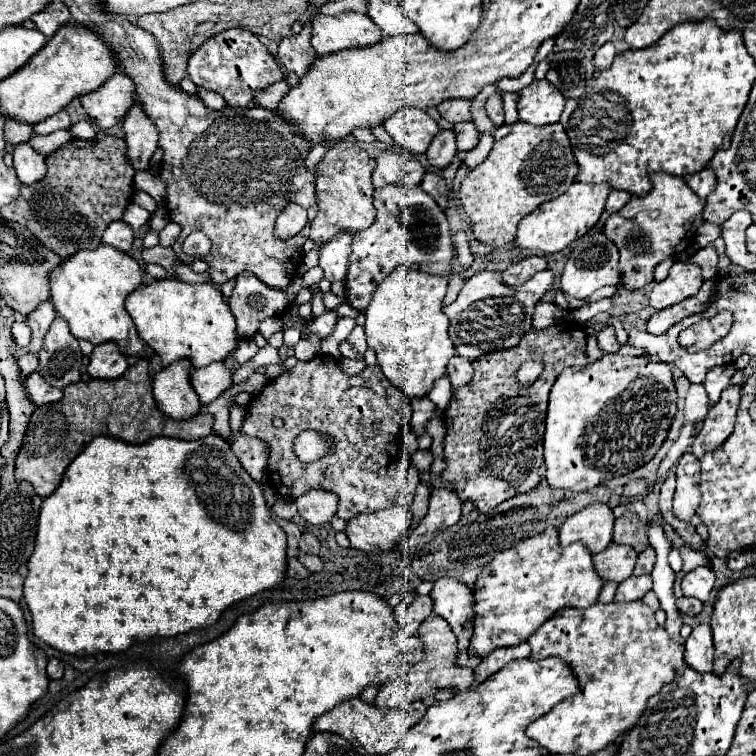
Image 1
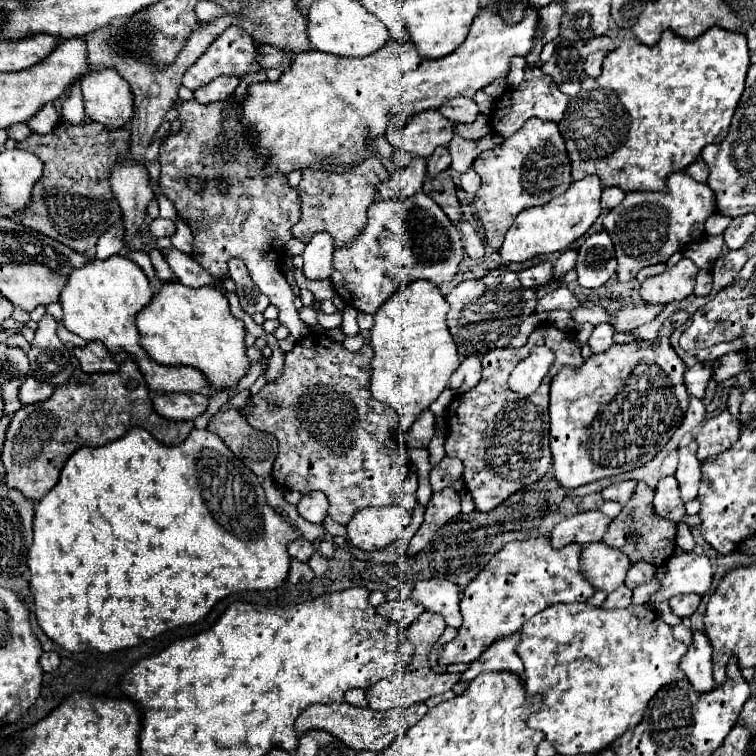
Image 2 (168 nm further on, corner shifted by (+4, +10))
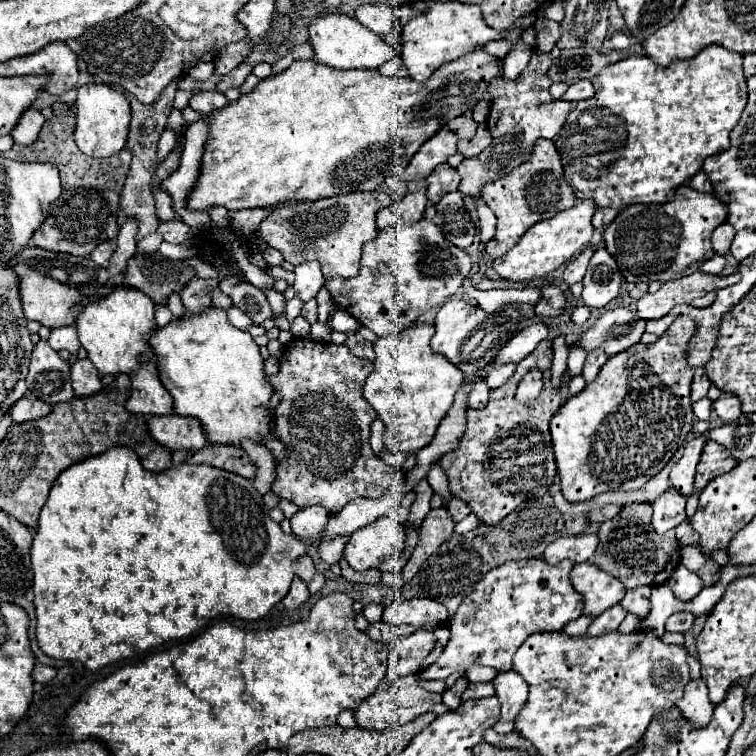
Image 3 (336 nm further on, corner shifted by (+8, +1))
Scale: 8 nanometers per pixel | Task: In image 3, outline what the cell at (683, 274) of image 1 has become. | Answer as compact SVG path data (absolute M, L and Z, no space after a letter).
M696 271L692 275L684 275L680 279L664 283L656 293L646 293L638 301L638 315L642 319L660 319L670 313L674 305L690 303L696 297L702 297L710 291L720 291L728 285L736 283L734 277L718 277L718 275L706 275L702 271Z

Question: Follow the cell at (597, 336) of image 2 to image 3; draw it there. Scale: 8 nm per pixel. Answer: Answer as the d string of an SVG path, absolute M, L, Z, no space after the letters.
M592 351L592 353L588 353L588 357L586 357L586 363L584 363L584 371L582 371L582 377L586 379L586 383L592 383L594 379L596 379L596 375L598 375L598 371L600 371L600 367L606 363L606 353L604 351Z

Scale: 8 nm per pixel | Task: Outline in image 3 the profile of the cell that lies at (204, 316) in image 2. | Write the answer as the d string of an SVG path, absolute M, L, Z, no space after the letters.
M208 311L196 317L174 319L168 327L156 329L150 337L150 345L158 357L158 371L164 387L174 399L174 413L182 417L194 417L204 429L208 443L232 443L240 447L244 439L262 443L272 431L272 385L264 373L264 359L258 353L258 345L248 331L240 331L228 323L226 311Z

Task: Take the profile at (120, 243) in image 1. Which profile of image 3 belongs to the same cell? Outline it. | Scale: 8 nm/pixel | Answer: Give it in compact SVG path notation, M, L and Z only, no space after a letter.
M112 239L112 241L104 241L104 243L100 243L100 245L92 251L90 259L92 259L96 265L100 265L100 267L108 267L108 259L112 257L114 249L116 249L116 241L114 241L114 239Z

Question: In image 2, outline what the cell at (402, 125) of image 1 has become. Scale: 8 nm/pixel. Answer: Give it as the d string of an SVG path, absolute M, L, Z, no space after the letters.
M424 110L414 114L406 126L398 126L392 118L386 130L386 139L396 150L428 158L436 146L448 146L452 126L454 124L448 122L448 118L444 118L438 110Z

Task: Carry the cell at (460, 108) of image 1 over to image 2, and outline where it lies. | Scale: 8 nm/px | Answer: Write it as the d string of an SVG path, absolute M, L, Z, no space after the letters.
M452 98L452 102L446 102L442 108L440 108L440 114L448 120L452 120L454 124L460 124L460 122L472 122L476 120L478 116L478 104L472 100L472 98Z

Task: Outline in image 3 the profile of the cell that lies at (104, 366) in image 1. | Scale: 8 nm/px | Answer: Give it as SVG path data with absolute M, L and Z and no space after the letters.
M90 359L76 361L70 369L70 379L72 379L72 387L74 387L76 397L88 397L88 395L94 395L96 391L102 389L100 375Z

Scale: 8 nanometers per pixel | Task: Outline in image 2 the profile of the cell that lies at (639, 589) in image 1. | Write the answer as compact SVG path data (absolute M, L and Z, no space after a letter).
M622 584L614 592L608 594L608 598L602 606L604 608L626 608L630 602L632 602L632 590L626 584Z

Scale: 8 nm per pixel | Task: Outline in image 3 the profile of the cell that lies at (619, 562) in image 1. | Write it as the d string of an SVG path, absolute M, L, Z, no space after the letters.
M592 563L574 565L570 571L570 581L572 587L584 597L584 615L592 619L602 615L608 607L620 603L626 593L624 585L616 577L604 573Z

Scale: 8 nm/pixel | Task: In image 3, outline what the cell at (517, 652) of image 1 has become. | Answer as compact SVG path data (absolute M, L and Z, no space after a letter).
M516 671L498 673L492 683L496 687L496 697L500 699L500 705L502 705L502 715L500 715L500 721L494 725L494 731L498 735L508 735L514 731L516 715L526 703L528 685Z

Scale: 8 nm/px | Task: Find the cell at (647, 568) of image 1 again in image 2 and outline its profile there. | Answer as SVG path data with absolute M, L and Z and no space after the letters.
M636 562L636 564L630 566L630 570L626 574L626 582L628 582L628 586L634 588L634 586L646 582L646 580L652 580L654 574L656 574L656 568L652 564L648 564L648 562Z

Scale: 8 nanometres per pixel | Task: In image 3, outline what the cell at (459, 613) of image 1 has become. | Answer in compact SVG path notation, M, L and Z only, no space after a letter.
M410 599L402 603L396 601L384 609L382 621L390 625L414 625L414 627L422 627L426 623L444 625L448 621L448 609L432 599Z

